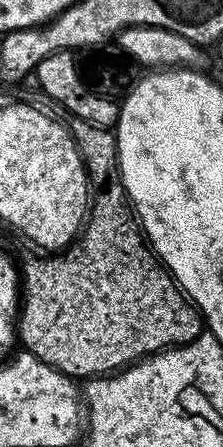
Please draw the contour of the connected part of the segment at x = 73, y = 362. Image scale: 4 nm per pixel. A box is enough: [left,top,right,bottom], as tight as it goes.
[17,116,205,379]

